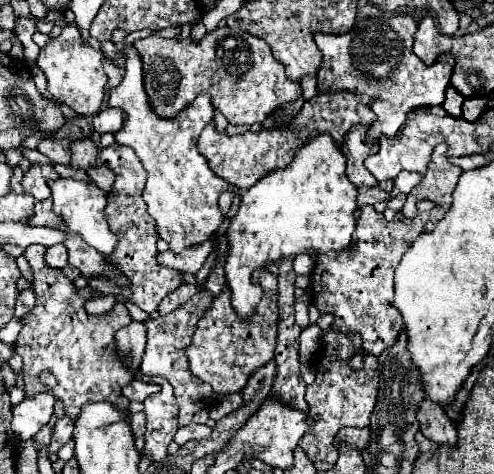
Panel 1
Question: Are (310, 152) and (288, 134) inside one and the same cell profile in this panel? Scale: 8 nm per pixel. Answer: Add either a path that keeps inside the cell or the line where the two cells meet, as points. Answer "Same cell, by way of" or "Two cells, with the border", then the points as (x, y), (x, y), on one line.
Two cells, with the border (271, 171), (288, 166), (294, 159), (294, 152), (300, 146), (309, 142), (310, 138), (313, 138), (316, 134), (331, 134), (332, 138), (341, 145)

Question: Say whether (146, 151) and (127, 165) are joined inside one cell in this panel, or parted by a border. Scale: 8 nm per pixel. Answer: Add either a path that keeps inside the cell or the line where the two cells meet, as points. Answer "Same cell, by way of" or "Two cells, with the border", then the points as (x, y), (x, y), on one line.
Two cells, with the border (115, 141), (118, 144), (130, 146), (146, 169), (147, 182), (143, 197), (144, 202), (147, 204), (148, 214), (155, 220), (159, 237)

